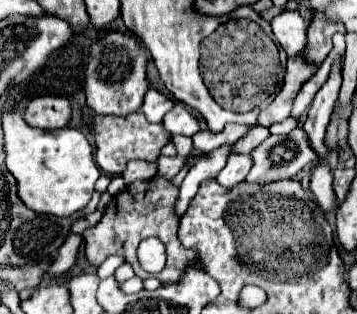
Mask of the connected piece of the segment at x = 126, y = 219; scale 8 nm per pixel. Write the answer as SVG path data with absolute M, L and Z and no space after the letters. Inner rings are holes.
M152 178L146 182L134 182L126 186L118 196L112 198L112 202L106 206L102 220L94 226L84 230L82 238L86 244L86 256L94 266L100 266L108 254L120 254L128 264L132 264L136 276L148 278L148 274L138 266L136 250L144 238L158 238L166 246L166 266L160 274L154 274L162 282L178 282L178 278L184 274L188 264L194 264L200 268L198 256L192 250L186 250L178 240L178 216L174 214L174 200L178 196L178 188L172 186L164 178Z

